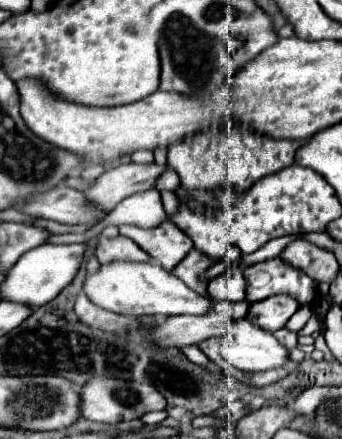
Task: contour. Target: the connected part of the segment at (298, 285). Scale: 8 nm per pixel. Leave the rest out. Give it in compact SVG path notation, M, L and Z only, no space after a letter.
M280 257L248 265L244 271L244 279L248 301L268 299L280 293L290 293L298 297L300 303L316 299L312 279L302 269L286 265L286 261L282 261Z

